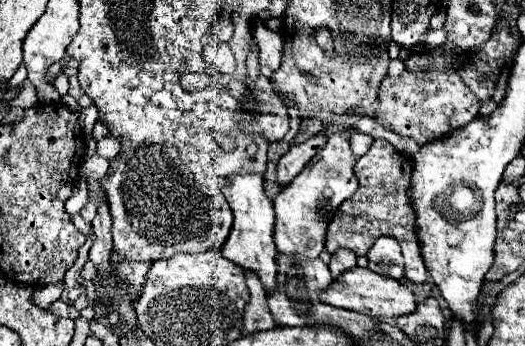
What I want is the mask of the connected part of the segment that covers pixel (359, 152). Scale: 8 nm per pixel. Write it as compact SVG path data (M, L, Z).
M353 134L351 138L351 150L353 150L353 156L355 158L361 158L373 144L373 138L367 136L367 134Z

